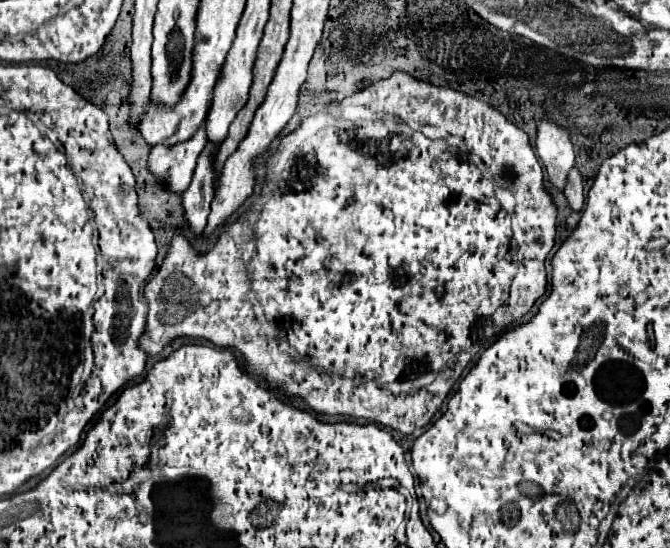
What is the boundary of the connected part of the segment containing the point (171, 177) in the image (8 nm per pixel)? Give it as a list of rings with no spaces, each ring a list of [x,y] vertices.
[[[205,124],[197,130],[197,134],[175,146],[163,146],[157,144],[147,160],[147,170],[157,178],[167,182],[169,190],[175,194],[183,194],[185,188],[189,188],[193,170],[197,166],[197,156],[205,148]]]

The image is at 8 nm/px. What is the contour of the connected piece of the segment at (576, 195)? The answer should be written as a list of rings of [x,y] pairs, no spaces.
[[[573,168],[573,170],[569,172],[569,182],[567,182],[567,186],[565,186],[563,194],[565,194],[565,198],[567,198],[569,206],[571,206],[575,212],[581,212],[585,198],[583,198],[581,174],[579,174],[579,170],[577,170],[577,168]]]

